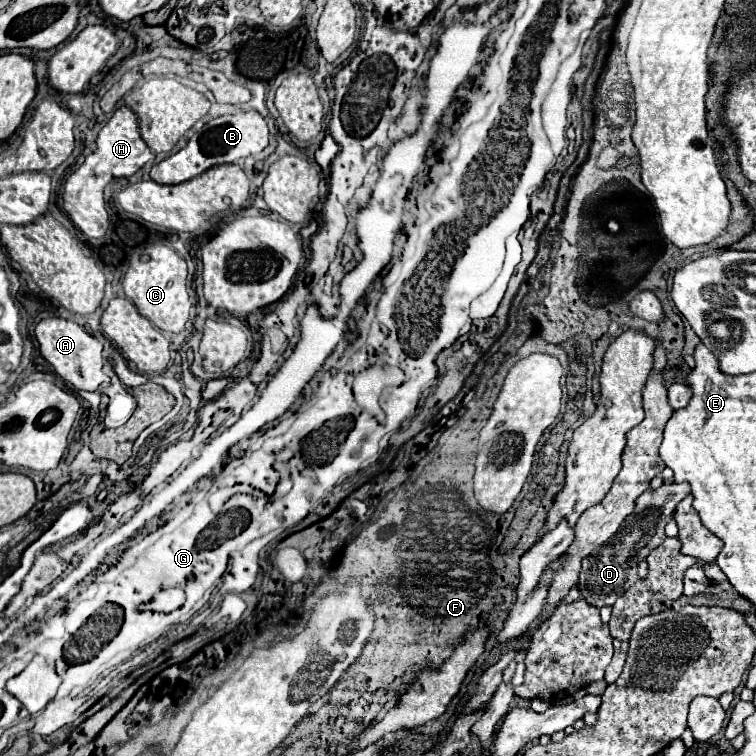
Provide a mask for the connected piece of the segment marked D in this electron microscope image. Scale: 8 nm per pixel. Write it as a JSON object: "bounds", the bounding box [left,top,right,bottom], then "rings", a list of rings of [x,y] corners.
{"bounds":[578,482,690,606],"rings":[[[664,482],[660,488],[648,488],[644,494],[638,496],[634,512],[622,522],[620,530],[600,548],[592,558],[584,558],[584,566],[580,570],[578,590],[584,596],[584,600],[594,606],[612,606],[616,598],[626,592],[634,582],[638,582],[636,566],[640,560],[644,560],[664,538],[664,526],[668,518],[672,516],[674,508],[690,494],[688,484],[676,484],[676,482]]]}

